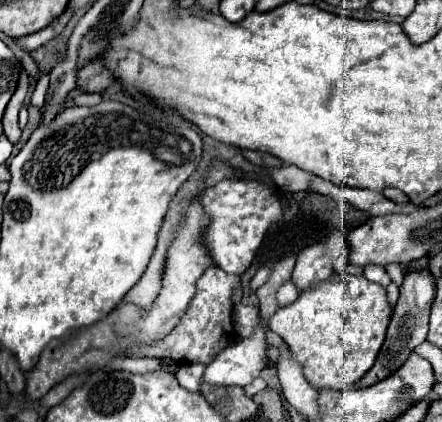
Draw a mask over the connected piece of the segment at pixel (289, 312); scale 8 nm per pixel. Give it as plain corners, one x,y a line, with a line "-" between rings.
346,276
346,278
330,278
328,282
320,282
316,290
308,290
308,294
300,294
296,304
280,308
272,320
270,328
286,340
292,350
292,356
302,364
306,380
316,390
344,390
356,384
376,362
376,356
382,348
388,322
392,318
392,308
386,300
386,290
374,282
368,282
364,276

